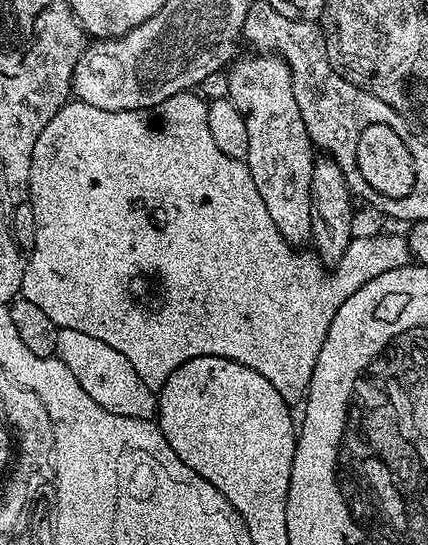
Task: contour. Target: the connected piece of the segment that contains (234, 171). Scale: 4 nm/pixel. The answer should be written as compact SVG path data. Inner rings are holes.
M197 92L176 94L167 100L163 100L163 104L152 106L150 110L107 112L103 108L91 108L91 104L83 104L76 100L70 100L65 103L63 108L59 108L59 112L51 120L51 124L47 124L47 128L43 128L43 132L39 132L39 140L35 140L35 152L31 156L27 206L33 209L33 251L28 251L27 254L20 297L31 300L31 304L43 308L43 312L47 312L47 316L51 316L54 326L63 330L75 328L75 332L87 332L87 336L95 336L95 340L103 340L103 344L111 344L111 348L115 348L115 352L123 352L123 356L127 356L127 360L131 360L131 368L135 368L135 372L139 372L139 380L143 380L143 384L147 384L147 388L151 388L154 392L160 391L162 384L167 380L167 376L171 376L171 372L175 372L175 368L187 364L187 360L195 360L199 356L219 356L227 360L235 360L247 368L255 368L255 372L259 372L259 376L263 376L267 380L271 380L271 384L275 384L275 392L279 392L279 396L283 396L283 400L290 408L297 408L305 401L305 393L309 390L311 384L311 372L315 372L315 360L319 360L319 348L323 348L323 340L327 340L327 328L331 328L331 320L335 320L335 312L339 312L339 302L347 300L347 296L359 292L359 288L363 288L363 284L375 280L375 276L383 276L383 272L391 272L395 268L406 265L411 258L409 244L402 235L400 238L397 234L389 234L386 238L354 237L353 241L349 243L345 257L336 263L336 282L331 275L325 274L326 263L316 253L296 254L293 251L296 249L281 235L279 228L275 228L275 220L271 220L271 212L267 212L267 204L263 204L263 200L259 196L259 188L255 188L255 180L251 176L248 165L242 159L227 156L220 148L215 148L211 128L207 125L208 111L209 102L206 99L201 99Z

